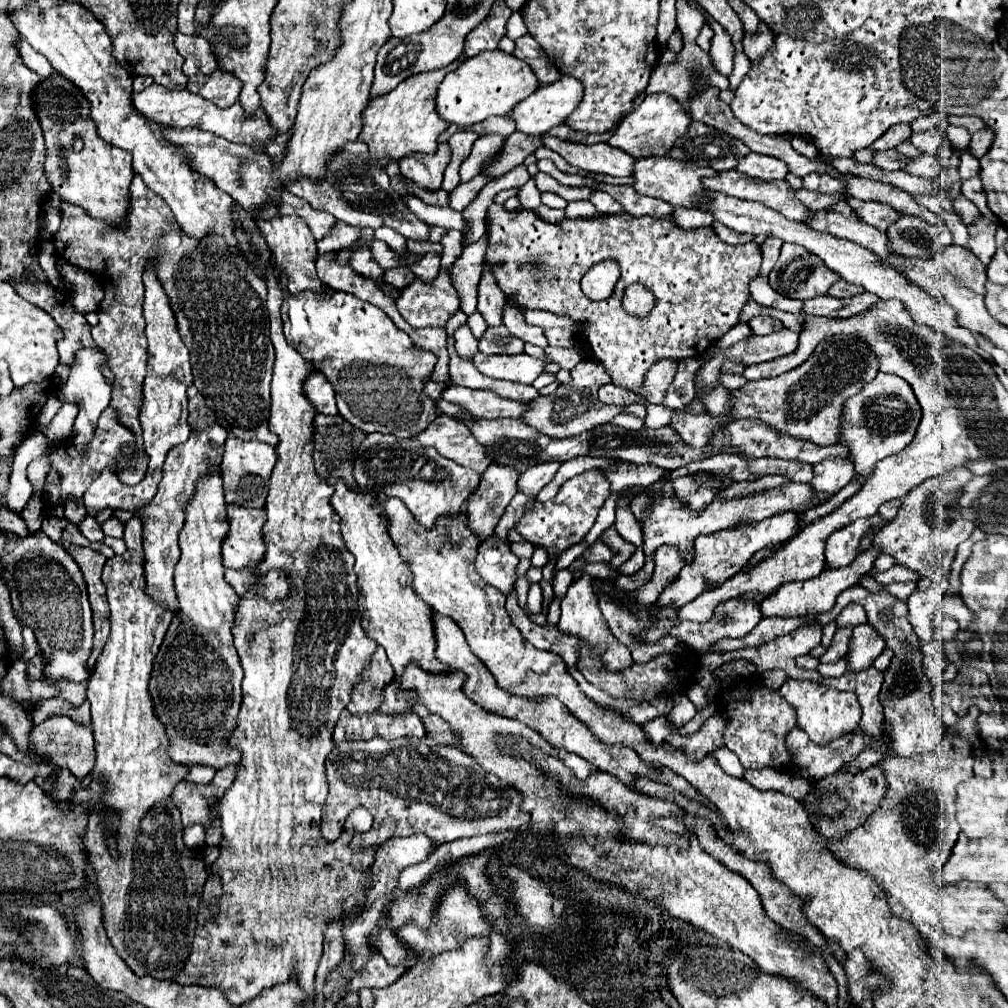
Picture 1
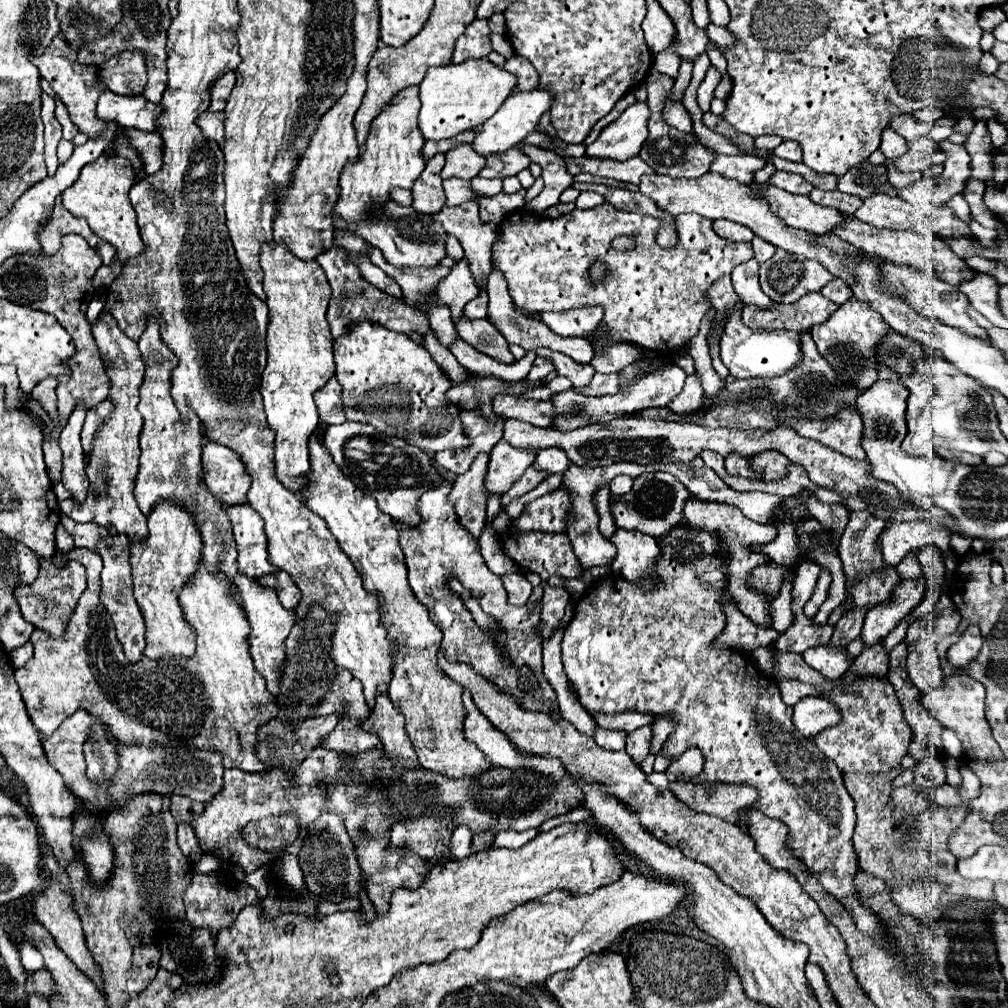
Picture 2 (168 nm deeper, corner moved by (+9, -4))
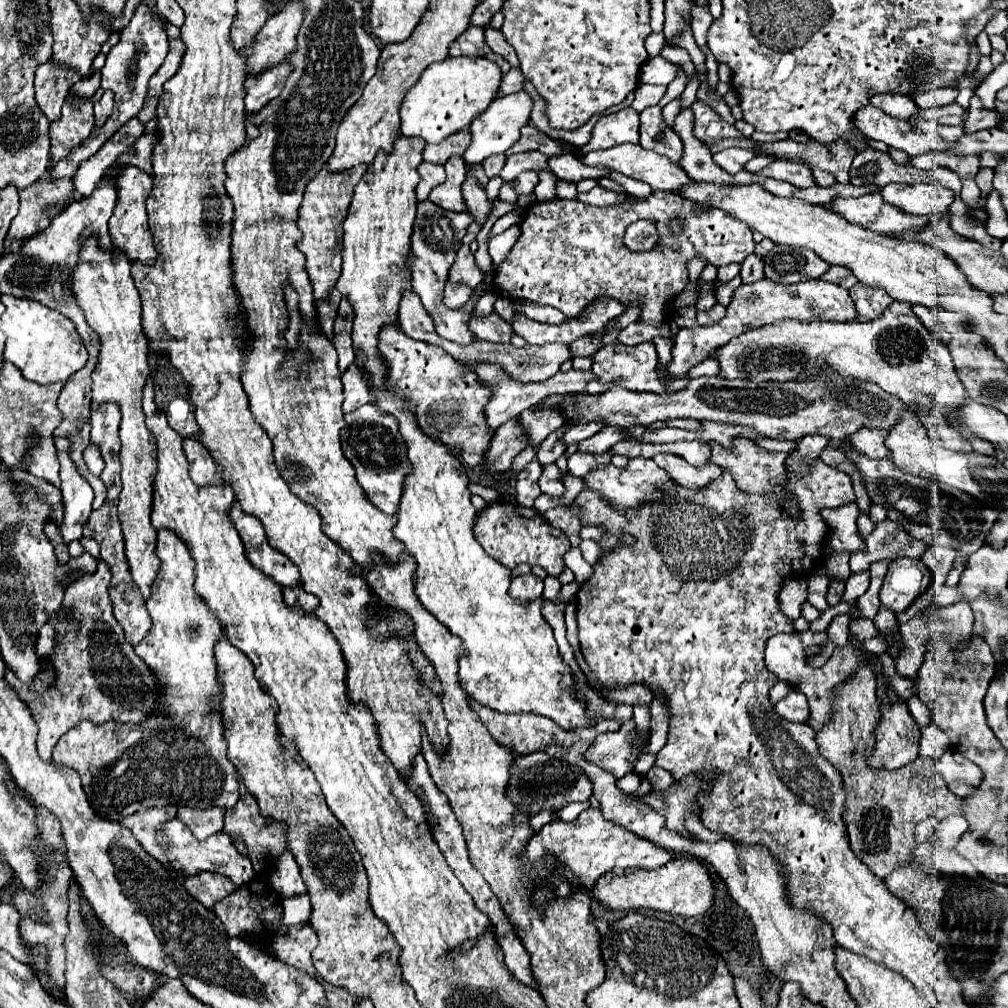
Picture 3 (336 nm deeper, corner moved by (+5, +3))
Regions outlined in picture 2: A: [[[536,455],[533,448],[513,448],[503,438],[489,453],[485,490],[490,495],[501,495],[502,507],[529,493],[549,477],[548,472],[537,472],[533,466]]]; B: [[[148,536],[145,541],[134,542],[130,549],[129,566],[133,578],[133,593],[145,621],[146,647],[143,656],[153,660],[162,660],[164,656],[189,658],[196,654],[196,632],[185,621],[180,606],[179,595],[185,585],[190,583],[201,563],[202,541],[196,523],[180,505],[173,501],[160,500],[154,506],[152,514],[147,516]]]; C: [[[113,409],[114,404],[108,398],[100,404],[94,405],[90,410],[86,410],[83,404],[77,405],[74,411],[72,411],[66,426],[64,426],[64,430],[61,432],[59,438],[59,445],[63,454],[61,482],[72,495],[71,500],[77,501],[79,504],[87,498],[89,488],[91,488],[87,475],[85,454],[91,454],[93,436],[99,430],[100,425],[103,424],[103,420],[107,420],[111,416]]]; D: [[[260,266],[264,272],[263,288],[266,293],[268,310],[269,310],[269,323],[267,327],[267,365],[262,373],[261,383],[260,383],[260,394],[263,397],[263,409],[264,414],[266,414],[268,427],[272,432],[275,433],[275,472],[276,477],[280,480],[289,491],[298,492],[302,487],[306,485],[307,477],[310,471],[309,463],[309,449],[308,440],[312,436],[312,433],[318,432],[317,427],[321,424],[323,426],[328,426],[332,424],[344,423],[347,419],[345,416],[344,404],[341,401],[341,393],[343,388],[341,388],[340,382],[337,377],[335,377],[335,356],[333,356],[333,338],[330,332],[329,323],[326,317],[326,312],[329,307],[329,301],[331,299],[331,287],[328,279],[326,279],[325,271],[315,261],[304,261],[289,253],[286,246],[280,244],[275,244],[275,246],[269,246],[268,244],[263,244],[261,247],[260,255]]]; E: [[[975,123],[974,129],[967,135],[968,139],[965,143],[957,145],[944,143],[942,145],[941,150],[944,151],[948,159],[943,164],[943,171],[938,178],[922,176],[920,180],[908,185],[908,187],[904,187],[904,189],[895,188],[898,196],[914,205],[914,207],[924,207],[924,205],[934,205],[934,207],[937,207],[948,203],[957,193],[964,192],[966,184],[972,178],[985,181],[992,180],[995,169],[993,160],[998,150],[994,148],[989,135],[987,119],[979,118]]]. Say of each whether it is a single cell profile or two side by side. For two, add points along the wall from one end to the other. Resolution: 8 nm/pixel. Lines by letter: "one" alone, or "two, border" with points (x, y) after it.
A: two, border (532, 465), (530, 464), (511, 487), (501, 495)
B: one
C: two, border (87, 410), (80, 432), (81, 446), (86, 452)
D: two, border (334, 376), (313, 397), (321, 423)
E: two, border (962, 143), (970, 158), (971, 175), (973, 177)

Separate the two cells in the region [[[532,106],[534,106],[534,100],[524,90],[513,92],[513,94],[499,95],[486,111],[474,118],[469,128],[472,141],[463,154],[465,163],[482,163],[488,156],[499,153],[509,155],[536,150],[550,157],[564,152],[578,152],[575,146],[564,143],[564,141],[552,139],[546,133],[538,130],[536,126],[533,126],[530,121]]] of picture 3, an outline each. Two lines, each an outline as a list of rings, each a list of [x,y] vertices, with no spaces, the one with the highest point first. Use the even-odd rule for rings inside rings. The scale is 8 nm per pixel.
[[[524,90],[513,92],[513,94],[499,95],[486,111],[474,118],[469,128],[472,141],[463,154],[465,163],[482,163],[492,154],[506,153],[508,149],[511,149],[511,146],[520,138],[521,129],[531,123],[532,106],[534,106],[534,100]]]
[[[528,123],[527,126],[521,129],[521,136],[518,141],[505,154],[509,155],[532,150],[546,154],[548,157],[564,152],[578,152],[575,146],[564,143],[564,141],[552,139],[546,133],[538,130],[536,126],[533,126],[533,123]]]

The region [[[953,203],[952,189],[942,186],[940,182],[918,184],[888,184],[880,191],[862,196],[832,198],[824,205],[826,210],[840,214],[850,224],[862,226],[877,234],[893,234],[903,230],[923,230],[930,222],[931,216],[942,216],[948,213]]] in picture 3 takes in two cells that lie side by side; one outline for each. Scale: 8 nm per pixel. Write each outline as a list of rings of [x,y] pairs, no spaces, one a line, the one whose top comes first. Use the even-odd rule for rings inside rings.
[[[937,181],[911,185],[892,183],[879,193],[885,205],[917,217],[942,216],[948,213],[948,207],[953,203],[952,189]]]
[[[879,191],[862,196],[832,198],[824,205],[826,210],[840,214],[850,224],[862,226],[877,234],[893,234],[903,230],[923,230],[930,217],[917,217],[885,205]]]

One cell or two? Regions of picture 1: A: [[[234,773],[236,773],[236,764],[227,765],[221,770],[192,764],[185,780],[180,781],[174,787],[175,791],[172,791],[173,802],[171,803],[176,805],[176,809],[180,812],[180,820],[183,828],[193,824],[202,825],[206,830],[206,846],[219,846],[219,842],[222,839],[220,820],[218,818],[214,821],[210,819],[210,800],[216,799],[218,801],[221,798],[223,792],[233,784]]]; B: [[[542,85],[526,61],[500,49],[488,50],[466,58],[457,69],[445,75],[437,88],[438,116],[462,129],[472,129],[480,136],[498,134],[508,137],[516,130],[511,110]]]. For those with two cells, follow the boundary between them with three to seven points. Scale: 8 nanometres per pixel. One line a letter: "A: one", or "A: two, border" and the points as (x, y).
A: two, border (216, 770), (210, 781), (206, 783), (195, 783), (185, 780)
B: two, border (509, 114), (487, 116), (470, 128)

